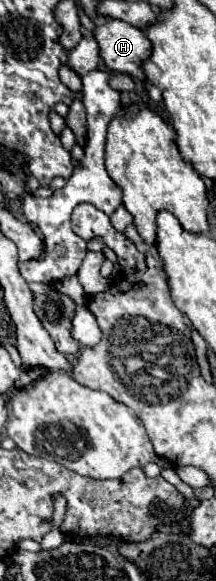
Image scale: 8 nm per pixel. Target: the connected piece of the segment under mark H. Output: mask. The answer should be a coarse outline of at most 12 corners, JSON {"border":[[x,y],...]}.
{"border":[[109,20],[93,30],[111,72],[137,76],[151,54],[139,28]]}

